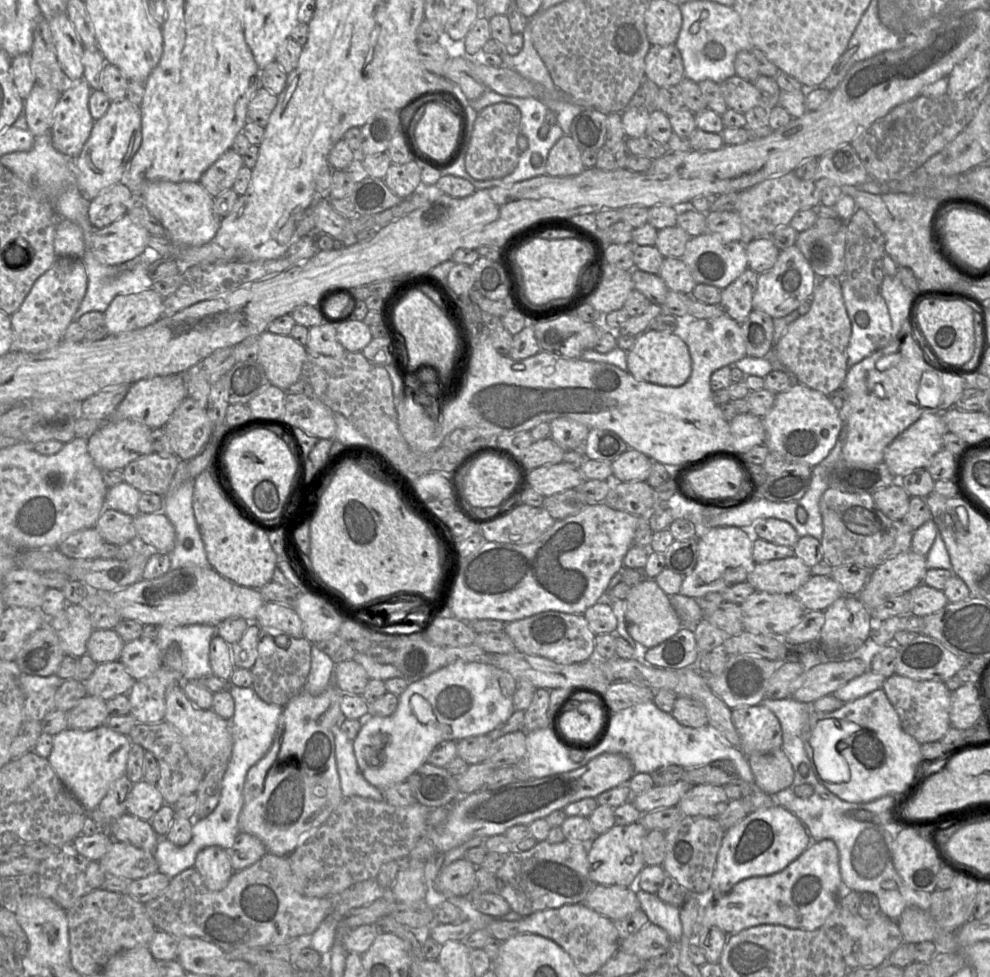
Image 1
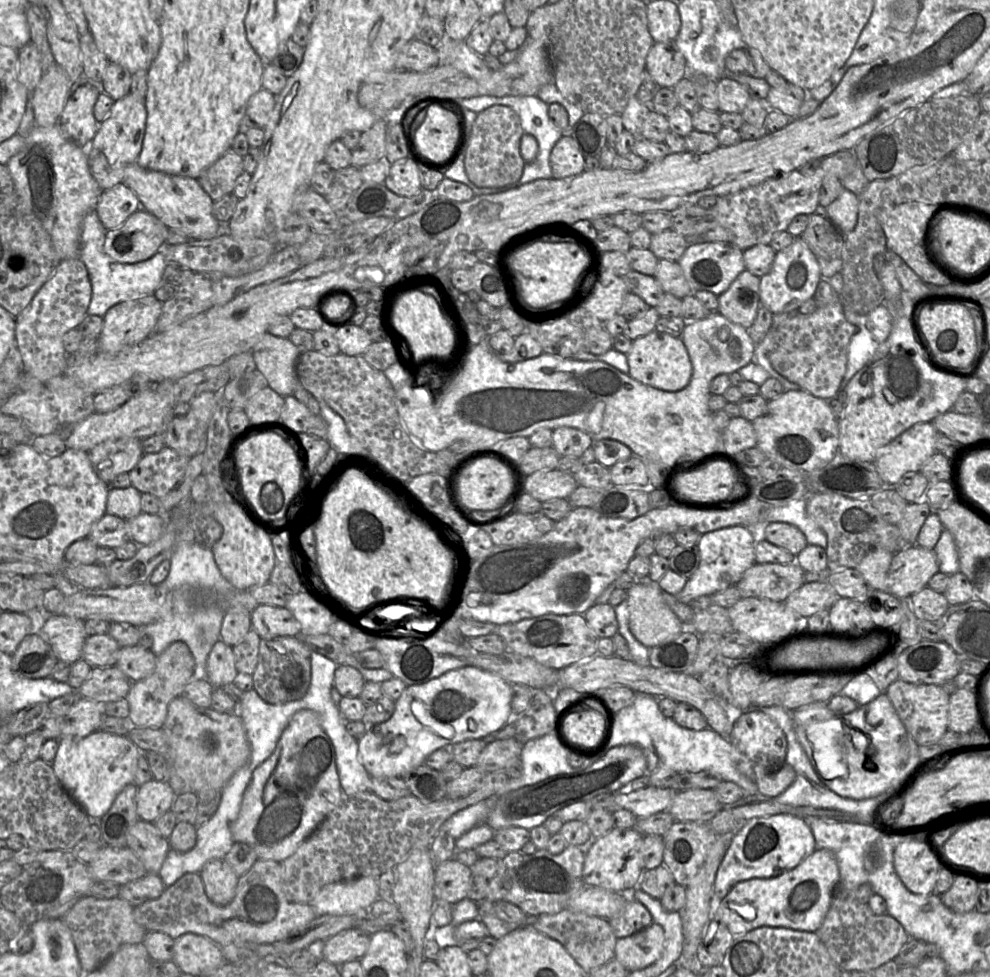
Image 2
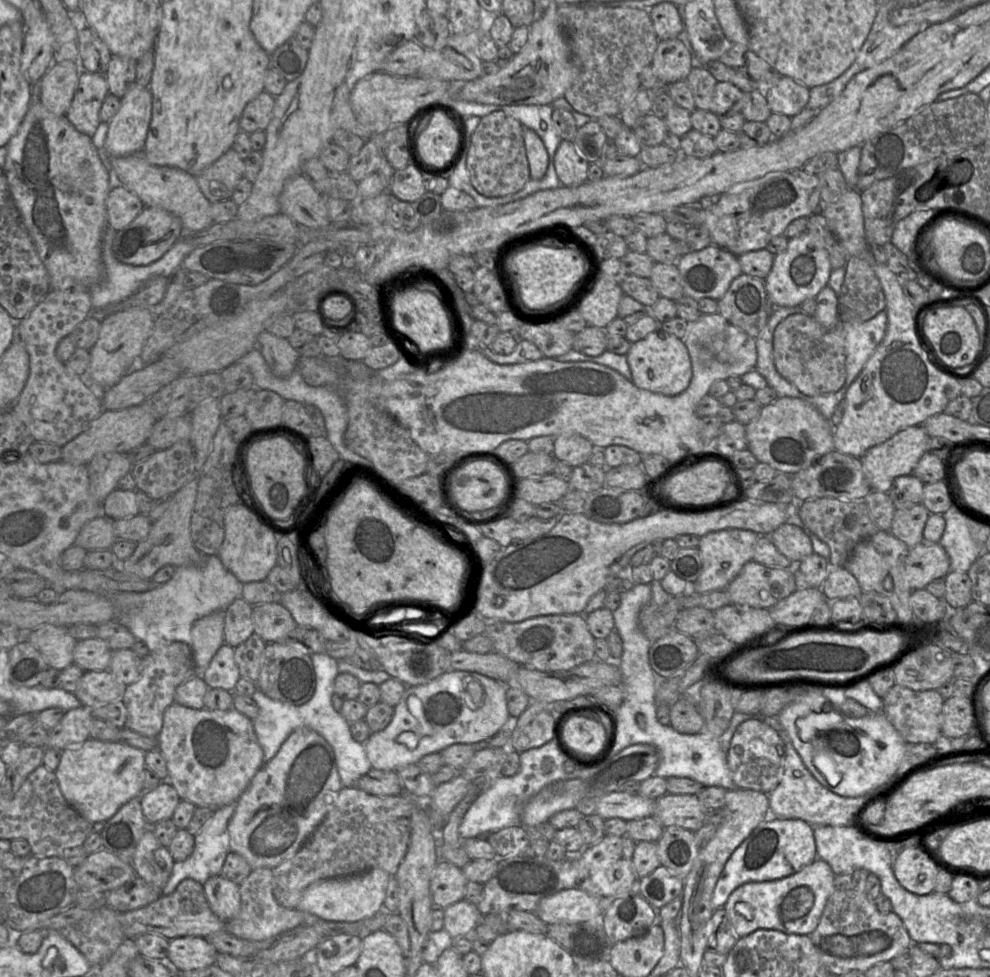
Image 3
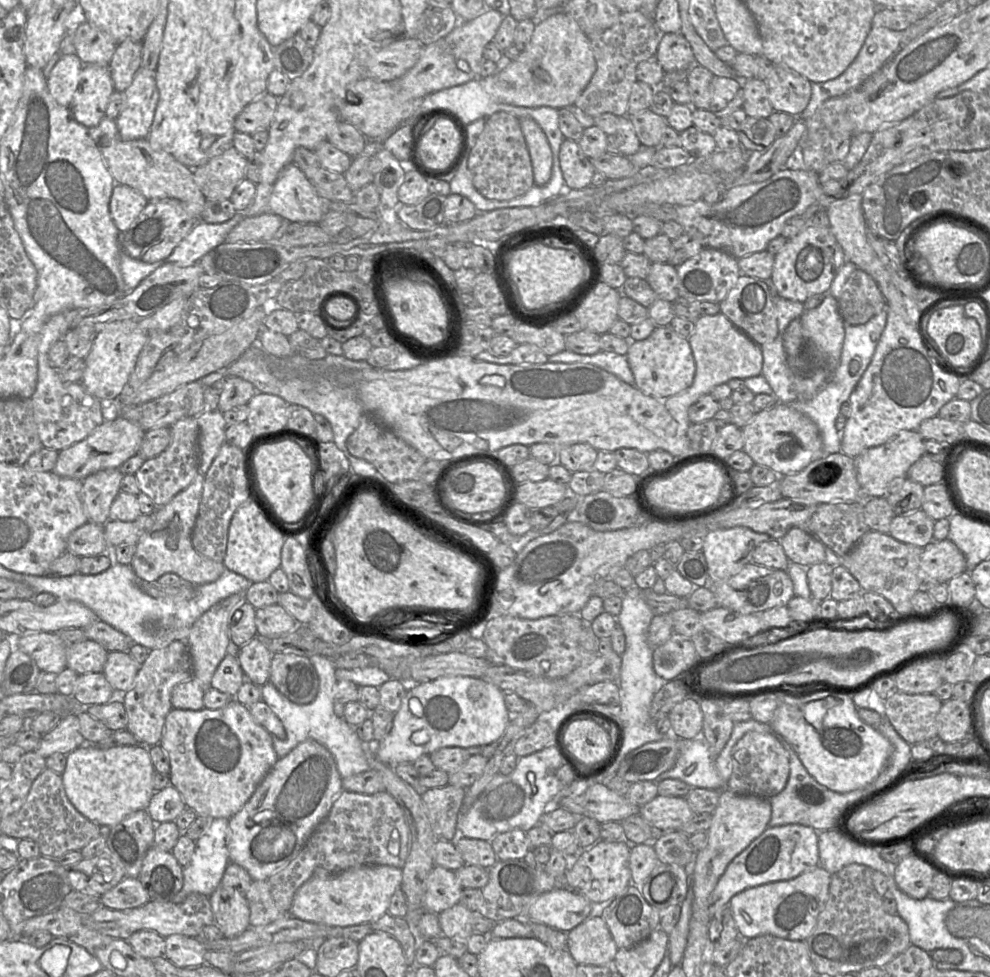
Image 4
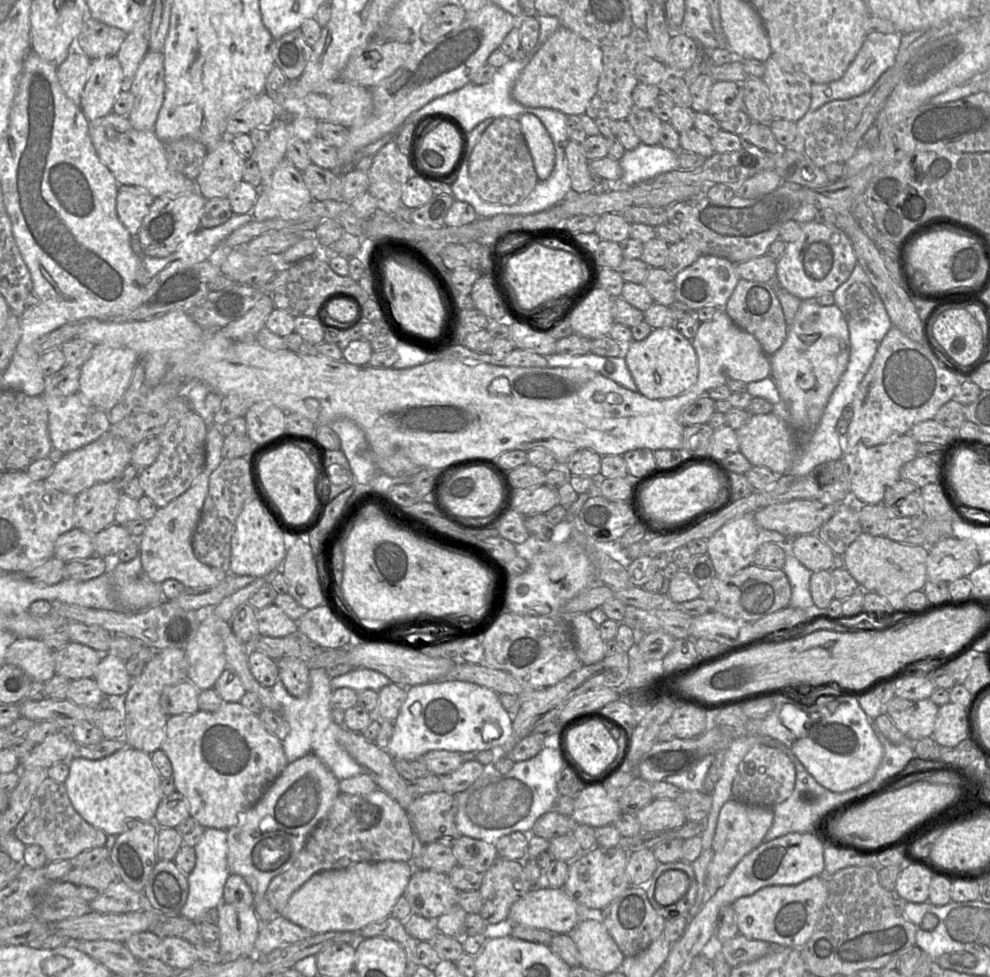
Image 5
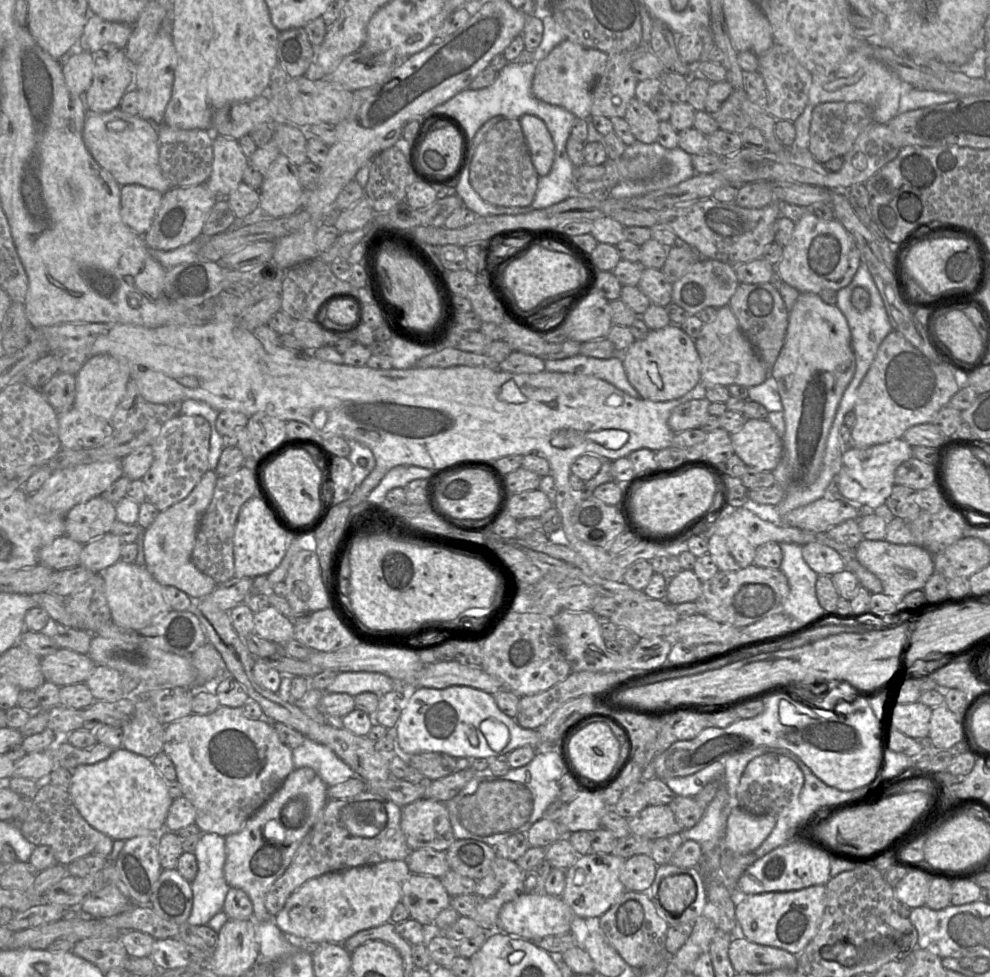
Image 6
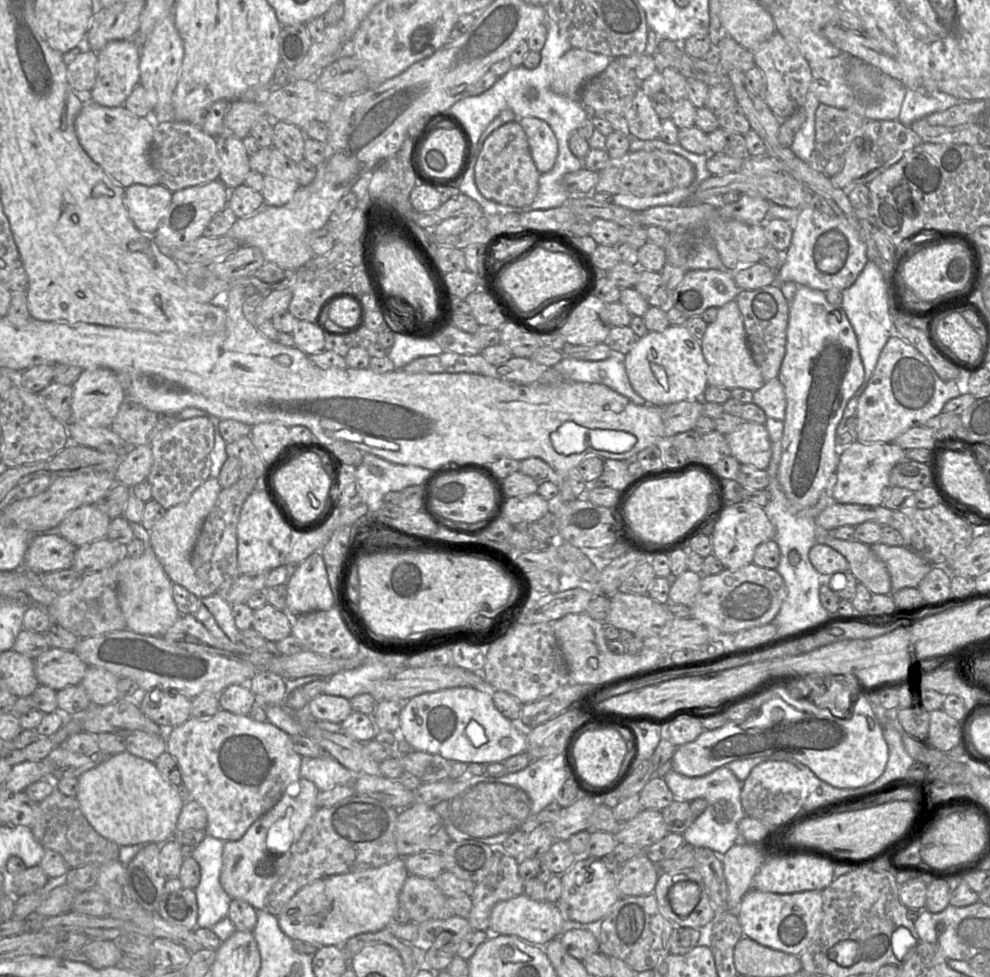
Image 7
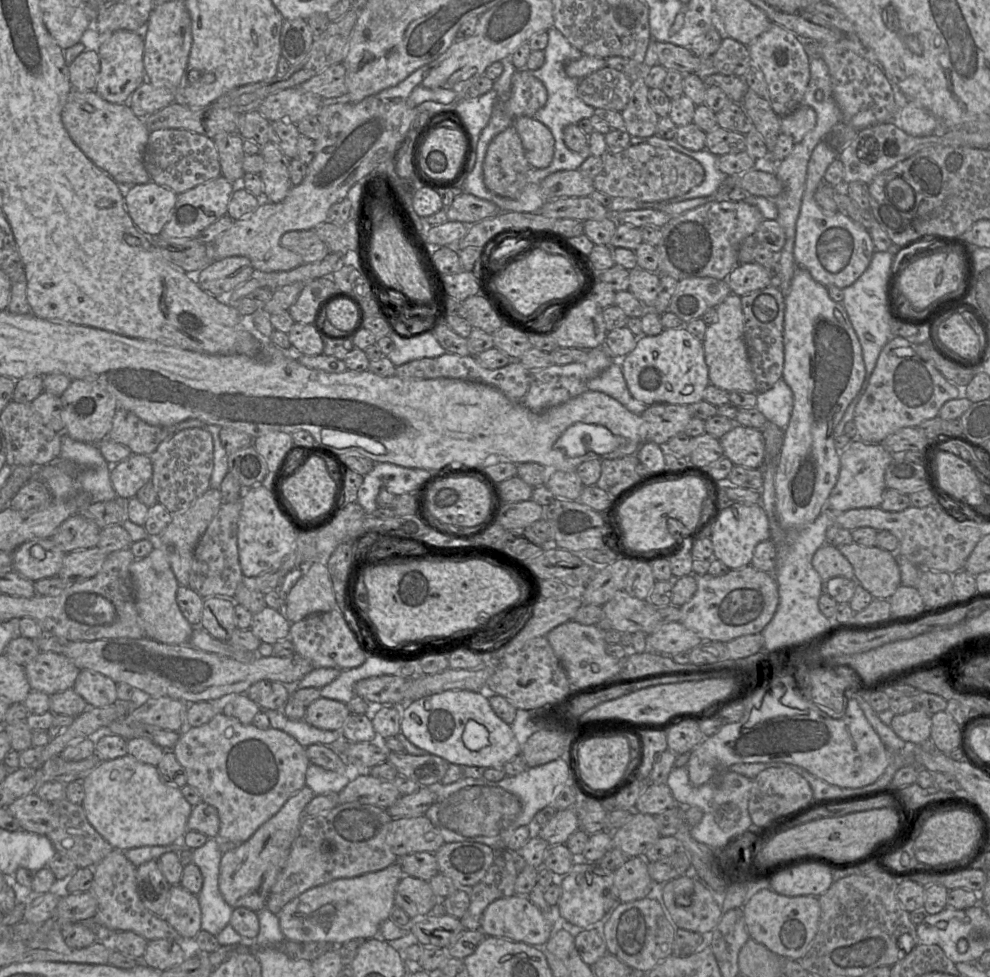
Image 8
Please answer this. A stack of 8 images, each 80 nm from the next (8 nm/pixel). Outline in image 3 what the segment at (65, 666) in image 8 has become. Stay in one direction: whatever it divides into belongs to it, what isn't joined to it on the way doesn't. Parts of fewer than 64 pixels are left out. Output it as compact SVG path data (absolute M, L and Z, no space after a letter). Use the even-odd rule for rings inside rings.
M95 637L77 641L73 663L84 672L107 670L113 651L102 639Z

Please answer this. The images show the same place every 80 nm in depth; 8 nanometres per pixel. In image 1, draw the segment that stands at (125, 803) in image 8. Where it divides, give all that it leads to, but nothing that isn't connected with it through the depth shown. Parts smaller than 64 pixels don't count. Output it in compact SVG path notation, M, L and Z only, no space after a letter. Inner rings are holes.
M106 725L91 730L67 728L53 736L53 748L48 761L65 787L85 810L96 810L112 783L126 774L131 749L130 737Z

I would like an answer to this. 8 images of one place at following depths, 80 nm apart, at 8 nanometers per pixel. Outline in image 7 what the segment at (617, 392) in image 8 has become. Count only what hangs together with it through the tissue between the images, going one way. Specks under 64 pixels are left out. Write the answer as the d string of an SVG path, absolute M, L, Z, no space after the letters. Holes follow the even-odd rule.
M613 354L600 361L563 358L553 366L565 380L603 384L629 398L637 405L648 404L633 389L624 366L623 354Z

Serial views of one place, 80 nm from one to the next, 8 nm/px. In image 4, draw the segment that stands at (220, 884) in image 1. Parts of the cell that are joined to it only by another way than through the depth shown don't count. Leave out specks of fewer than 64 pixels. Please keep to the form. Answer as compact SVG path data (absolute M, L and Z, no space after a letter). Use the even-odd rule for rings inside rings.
M220 885L210 896L214 922L225 938L235 938L250 926L250 909L244 895Z

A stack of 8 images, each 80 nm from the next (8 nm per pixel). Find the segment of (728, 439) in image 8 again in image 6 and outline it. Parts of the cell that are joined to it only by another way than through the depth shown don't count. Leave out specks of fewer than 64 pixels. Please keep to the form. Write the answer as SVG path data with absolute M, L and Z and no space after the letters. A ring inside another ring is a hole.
M746 419L743 426L731 434L736 454L747 466L773 471L779 464L784 444L768 419Z

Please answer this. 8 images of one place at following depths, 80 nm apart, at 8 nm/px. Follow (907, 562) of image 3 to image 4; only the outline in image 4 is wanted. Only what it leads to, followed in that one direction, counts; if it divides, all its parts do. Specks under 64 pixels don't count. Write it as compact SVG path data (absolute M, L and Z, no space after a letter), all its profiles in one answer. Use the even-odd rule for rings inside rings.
M949 539L933 540L921 553L922 588L925 584L947 583L967 571L964 554Z

